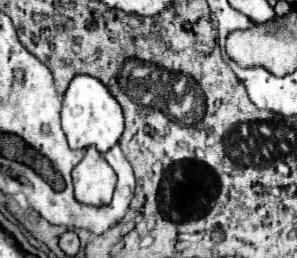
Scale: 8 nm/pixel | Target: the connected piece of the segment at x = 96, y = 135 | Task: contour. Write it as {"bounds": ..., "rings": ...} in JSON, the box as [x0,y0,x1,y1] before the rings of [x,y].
{"bounds":[61,75,123,153],"rings":[[[77,75],[69,83],[63,97],[61,125],[71,149],[85,149],[89,145],[95,145],[99,153],[107,153],[123,133],[123,111],[121,105],[115,101],[115,97],[101,81],[89,75]]]}

